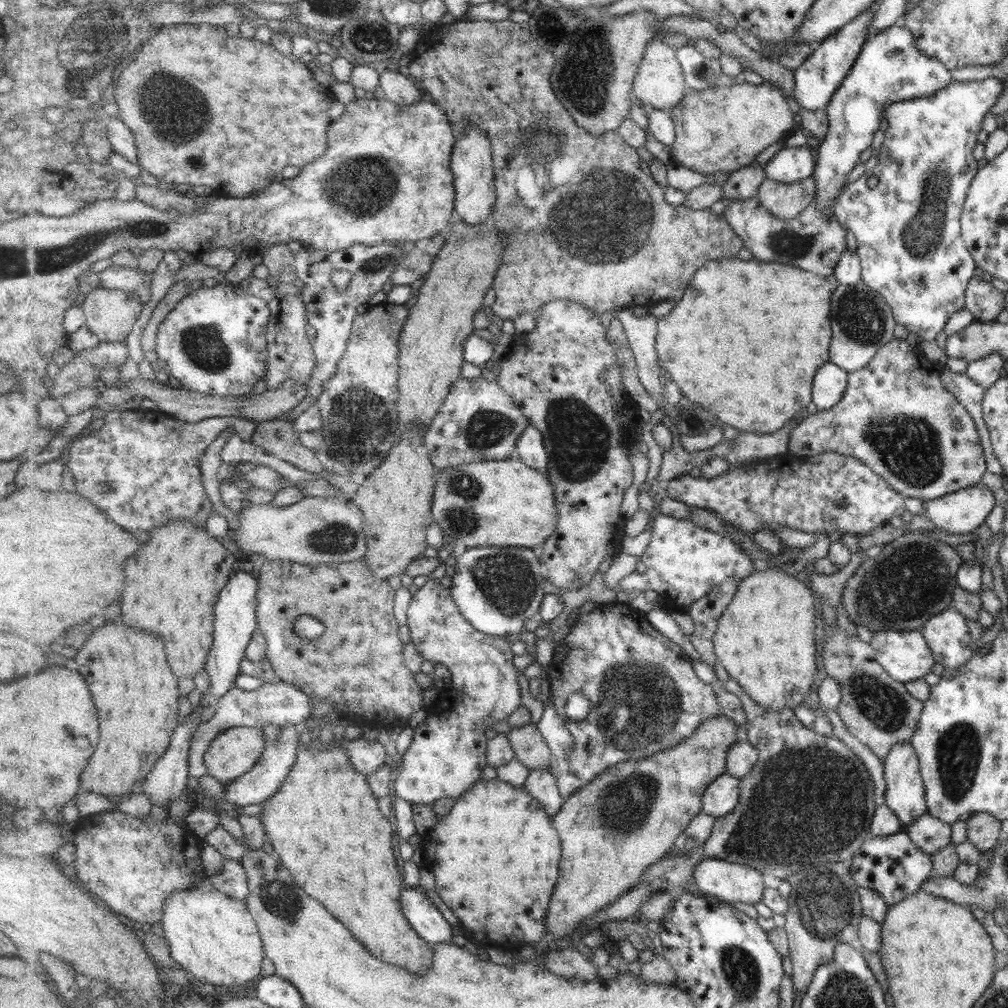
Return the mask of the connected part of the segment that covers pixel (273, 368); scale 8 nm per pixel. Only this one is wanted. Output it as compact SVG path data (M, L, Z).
M285 294L268 301L272 310L272 321L268 324L268 370L264 376L266 391L274 391L287 380L297 380L297 384L307 385L313 378L317 355L314 342L307 336L309 326L306 304L299 294Z

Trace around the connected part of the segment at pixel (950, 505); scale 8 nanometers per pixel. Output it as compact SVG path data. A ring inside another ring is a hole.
M981 483L924 501L923 516L949 534L972 532L994 507L993 493Z

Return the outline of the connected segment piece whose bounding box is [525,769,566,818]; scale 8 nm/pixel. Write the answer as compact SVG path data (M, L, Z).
M530 769L525 790L542 802L545 812L551 818L559 813L566 801L560 793L556 774L547 769Z

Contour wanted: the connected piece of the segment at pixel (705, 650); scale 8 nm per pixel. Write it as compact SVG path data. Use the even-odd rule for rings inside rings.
M729 577L725 582L716 585L711 593L707 593L687 609L687 614L694 621L696 628L690 634L689 639L701 660L712 669L719 661L714 645L714 636L719 626L718 622L739 592L741 580L741 578Z

